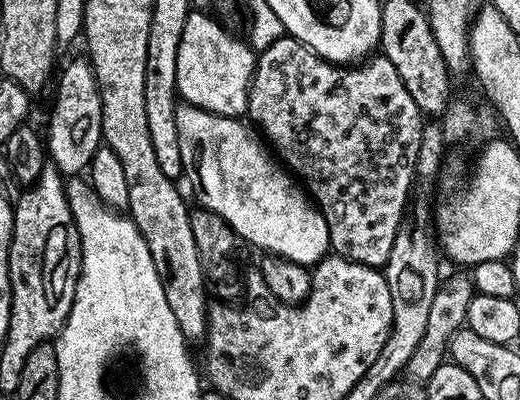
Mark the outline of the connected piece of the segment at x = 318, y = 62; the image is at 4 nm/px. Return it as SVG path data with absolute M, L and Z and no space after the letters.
M289 34L282 35L278 41L274 41L267 49L257 53L254 79L250 82L248 116L260 129L261 135L268 141L269 147L276 153L277 159L305 185L314 203L318 205L319 212L328 222L331 249L346 260L360 262L369 268L385 269L396 231L394 212L402 212L405 208L407 211L408 201L411 199L410 183L415 183L416 180L414 163L418 161L420 136L424 123L424 113L416 106L412 94L408 94L408 86L404 86L400 74L396 74L396 66L392 66L392 62L387 56L381 54L374 54L363 59L357 66L331 64L324 57L317 56L309 46L302 44L293 36Z

